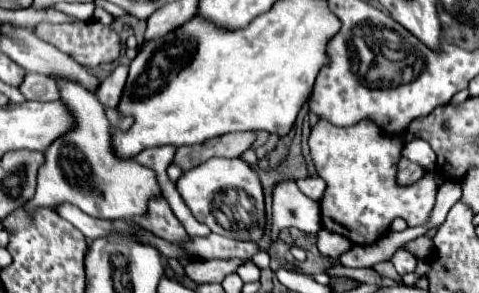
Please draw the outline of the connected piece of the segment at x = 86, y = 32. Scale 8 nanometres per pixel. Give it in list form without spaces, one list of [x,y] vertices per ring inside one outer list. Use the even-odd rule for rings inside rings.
[[[94,19],[80,21],[80,23],[62,23],[62,25],[40,23],[40,25],[36,25],[36,35],[40,39],[44,39],[46,43],[54,45],[56,49],[60,49],[62,53],[68,53],[74,61],[78,61],[84,67],[96,67],[100,63],[110,63],[120,55],[118,33],[112,31],[110,27],[94,21]]]

